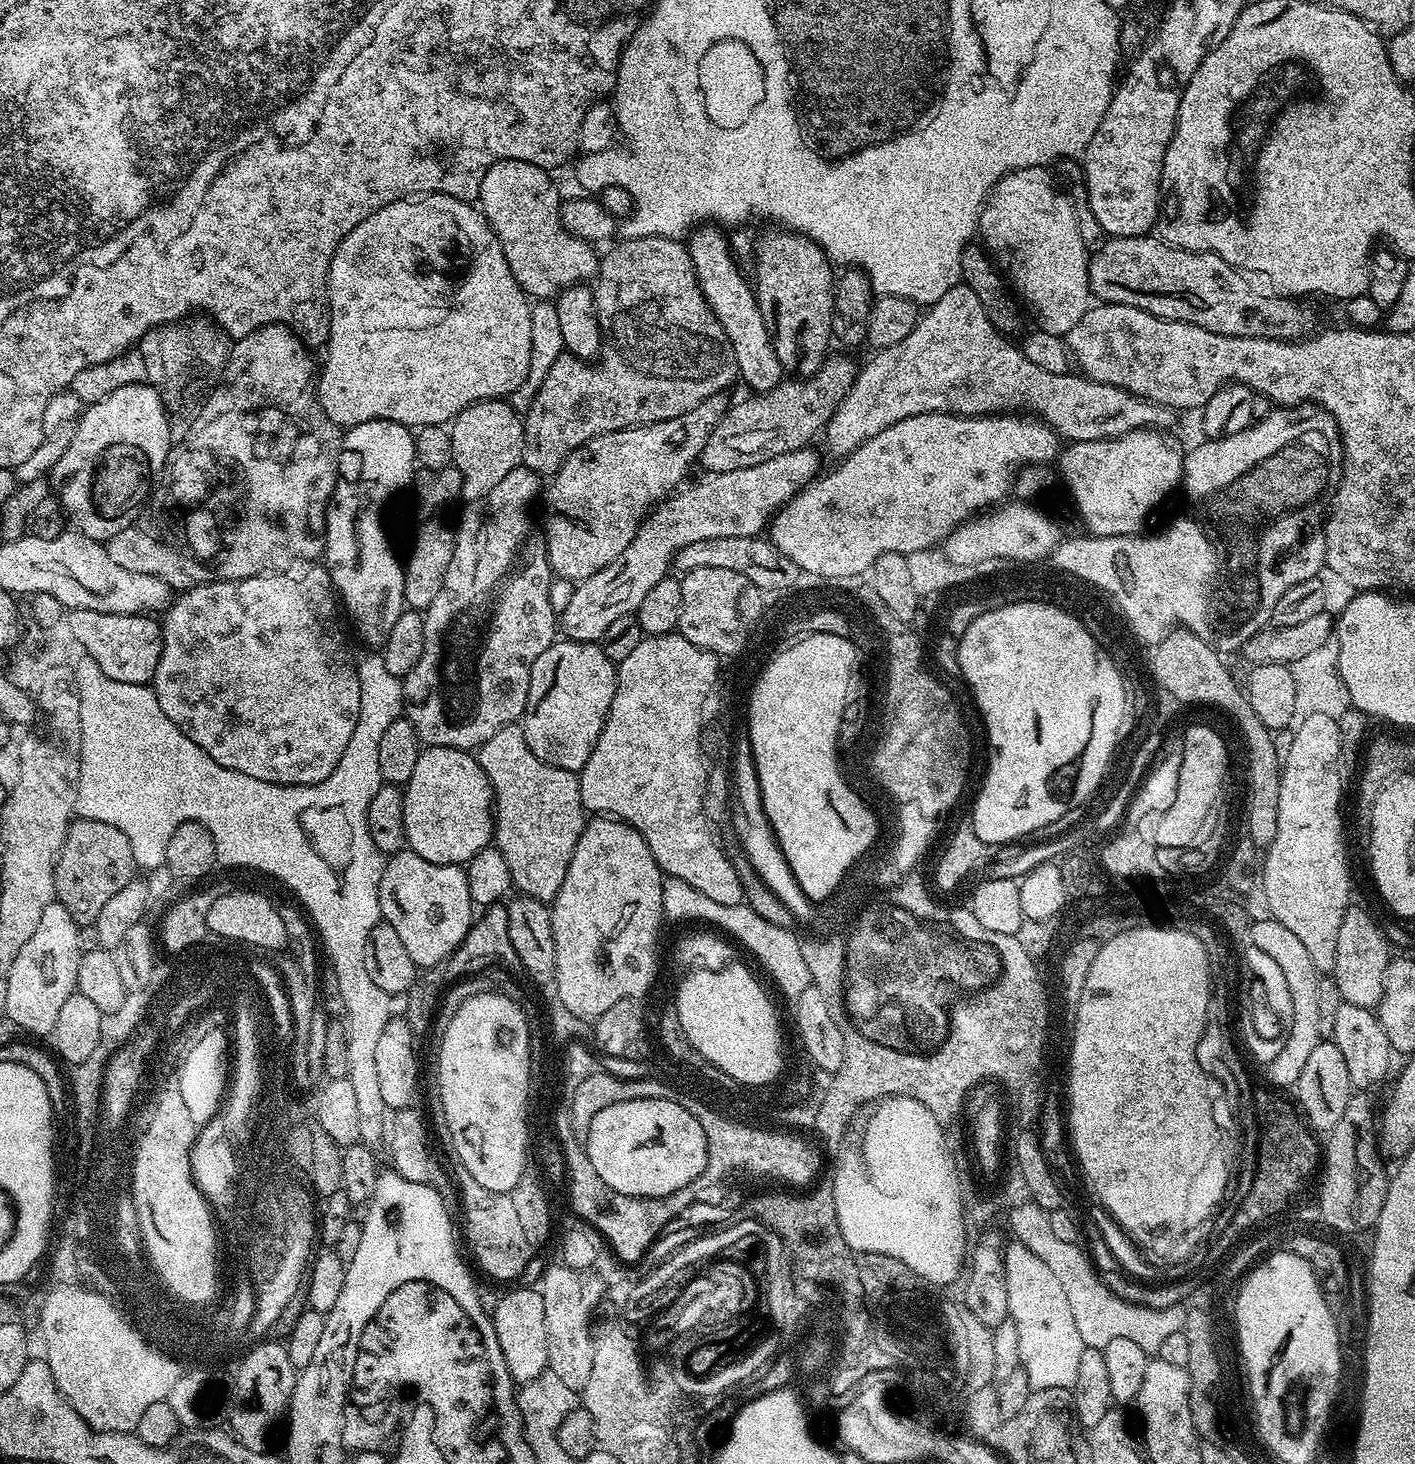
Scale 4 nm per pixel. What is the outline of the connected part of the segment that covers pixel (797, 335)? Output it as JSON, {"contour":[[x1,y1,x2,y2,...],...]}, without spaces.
{"contour":[[791,230,776,231,780,232,768,232,756,244,756,280,754,276,754,291,756,293,756,301,762,310,762,318,768,327,768,333,772,339,774,350,778,354,778,362,782,362,785,373,791,374,796,378,807,378,814,376,817,370,823,366,824,361,828,359,830,355,828,343,833,343,834,340,832,335,832,325,834,323,834,313,836,310,836,297,834,295,834,272,832,276,833,265,830,263,827,254,825,254,825,252,822,251,822,249,812,240,808,239,807,236,803,236,801,232,793,232]]}

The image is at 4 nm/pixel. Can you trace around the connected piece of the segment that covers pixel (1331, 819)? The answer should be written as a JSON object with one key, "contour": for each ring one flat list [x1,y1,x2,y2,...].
{"contour":[[1307,714,1295,725,1294,742,1283,757,1280,770,1281,790,1278,793,1277,833,1274,835,1272,844,1268,845,1262,856,1262,886,1264,882,1264,900,1268,903,1269,910,1272,911,1269,912,1271,919,1282,922,1282,926,1286,926,1286,930,1292,931,1305,944,1306,951,1310,953,1310,959,1313,960,1317,972,1321,974,1331,974,1334,970,1334,954,1338,950,1338,926,1342,926,1344,912,1350,906,1350,900,1348,900,1348,852,1344,849,1344,824,1340,821,1340,789,1342,789,1342,783,1338,778,1339,746,1339,722,1335,716]]}

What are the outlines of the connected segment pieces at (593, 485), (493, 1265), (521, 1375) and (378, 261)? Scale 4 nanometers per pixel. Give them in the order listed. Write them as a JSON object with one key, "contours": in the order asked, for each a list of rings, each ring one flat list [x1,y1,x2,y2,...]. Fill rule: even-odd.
{"contours":[[[724,392,714,394,710,398,706,398,706,402,702,402,698,406,694,406,694,410,690,410,686,414,682,414,678,418,670,418,663,420,657,424,640,424,637,428,623,428,617,432,610,434,602,434,595,436,590,442,583,444,578,450,574,450,564,460,564,465,557,472,551,473,549,482,542,492,542,501,544,500,544,524,542,523,542,535,544,537,544,545,548,551,548,565,553,573,561,580,570,580,579,582,590,578,594,574,598,574,598,570,602,570,606,566,610,566,610,562,614,562,614,558,618,558,618,554,622,554,622,550,626,550,626,546,630,546,630,542,636,537,636,531,644,523,645,516,652,511,653,507,665,498,673,495,685,483,684,475,691,470,699,461,702,450,706,446,706,442,710,438,710,434,714,434,714,426,718,426,718,422,722,422,722,418,728,412,730,400,727,400]],[[459,1167,456,1172,456,1186,459,1191,462,1190,464,1230,477,1262,488,1275,498,1280,518,1277,527,1266,533,1249,532,1245,526,1242,522,1226,519,1225,512,1196,479,1185,466,1167]],[[535,1287,516,1288,497,1302,496,1309,491,1309,490,1315,508,1373,517,1385,529,1384,548,1367,546,1310,542,1306,542,1294]],[[424,194,419,198,405,198,396,200,392,204,387,204,382,210,378,210,374,214,370,214,370,218,366,218,362,222,358,222,358,226,354,226,354,230,350,230,342,238,342,242,336,247,334,258,330,262,330,270,328,271,328,310,332,314,332,325,330,326,330,334,328,335,328,343,326,345,326,353,328,357,324,360,324,369,318,372,318,407,324,411,324,419,350,429,355,424,362,422,370,422,371,420,393,420,405,426,421,426,426,424,447,425,455,420,459,412,463,408,468,408,471,404,491,401,493,398,511,397,512,391,526,378,528,367,530,366,530,300,526,293,518,286,518,282,514,278,514,274,510,270,510,266,506,262,506,258,502,254,502,246,498,242,498,238,492,233,492,227,488,225,484,219,483,212,479,207,473,206,467,200,455,200,453,196,438,196,435,194]]]}

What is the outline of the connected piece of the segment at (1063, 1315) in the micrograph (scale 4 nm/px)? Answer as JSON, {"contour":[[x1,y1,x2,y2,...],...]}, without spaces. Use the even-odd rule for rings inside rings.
{"contour":[[1012,1242,1005,1247,1006,1286,1010,1294,1008,1314,1018,1328,1019,1367,1024,1368,1032,1390,1037,1388,1071,1389,1078,1378,1078,1362,1085,1348,1074,1326,1065,1291,1050,1267,1026,1246]]}

